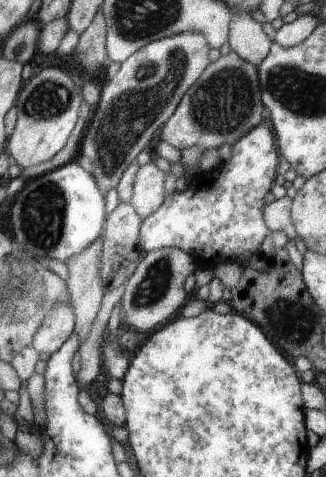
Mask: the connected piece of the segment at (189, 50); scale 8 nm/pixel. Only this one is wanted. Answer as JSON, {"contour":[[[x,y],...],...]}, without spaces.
{"contour":[[[184,30],[142,46],[120,64],[117,74],[108,79],[100,94],[99,102],[95,106],[95,114],[90,126],[86,128],[79,152],[79,155],[87,156],[93,162],[94,177],[100,189],[106,190],[106,194],[111,188],[117,186],[123,172],[136,160],[140,152],[147,149],[157,128],[161,128],[168,122],[185,91],[211,64],[208,55],[211,48],[203,33]]]}

